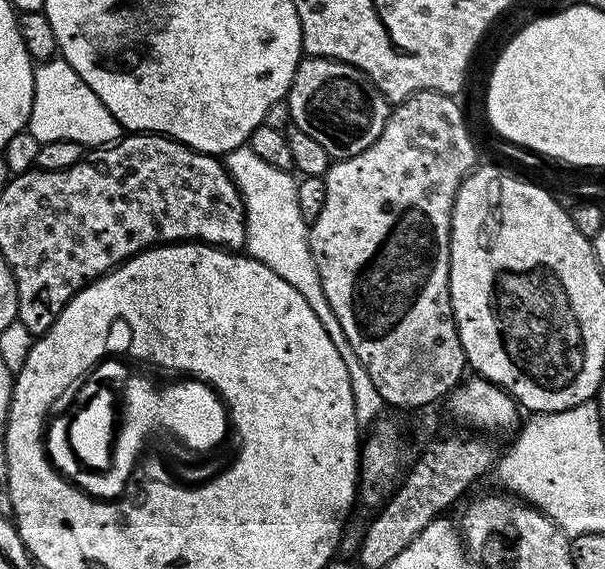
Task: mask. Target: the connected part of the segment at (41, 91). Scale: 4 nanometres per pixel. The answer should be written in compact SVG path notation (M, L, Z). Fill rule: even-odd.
M54 57L45 63L37 63L33 73L33 104L27 130L41 142L75 141L85 149L108 147L122 138L121 124L111 117L107 105L91 93L91 85L71 69L63 58Z

